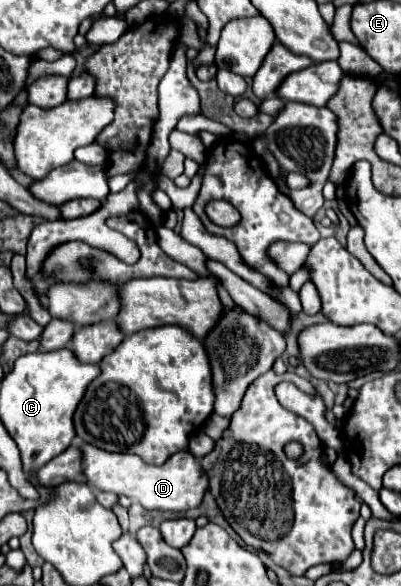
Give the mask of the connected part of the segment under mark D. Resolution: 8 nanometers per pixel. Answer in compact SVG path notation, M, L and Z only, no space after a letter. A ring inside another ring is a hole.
M82 443L82 469L86 481L96 491L110 491L116 495L126 495L140 503L144 509L156 511L188 511L202 503L204 491L208 489L208 477L200 467L198 459L188 451L174 453L164 465L148 465L138 455L132 453L110 453L94 445Z

